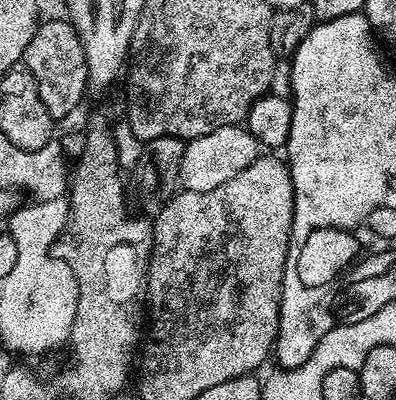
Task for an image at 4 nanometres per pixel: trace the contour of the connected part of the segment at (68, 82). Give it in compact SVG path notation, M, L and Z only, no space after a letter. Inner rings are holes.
M44 19L37 24L34 39L30 39L24 52L22 65L30 71L30 75L34 75L38 95L42 95L42 103L46 103L46 111L50 111L54 119L70 116L83 103L84 93L89 92L86 51L72 22L67 19Z

